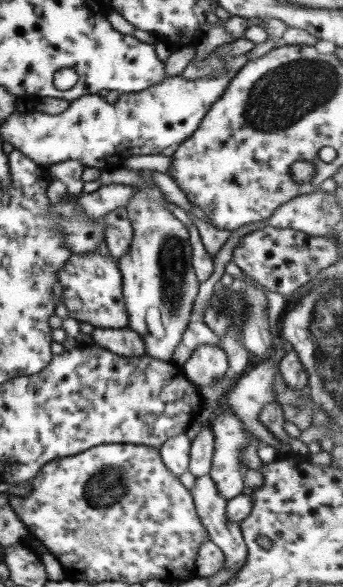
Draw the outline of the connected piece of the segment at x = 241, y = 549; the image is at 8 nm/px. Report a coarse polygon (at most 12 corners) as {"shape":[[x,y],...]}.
{"shape":[[209,474],[190,490],[209,539],[224,553],[225,568],[247,563],[238,522]]}

